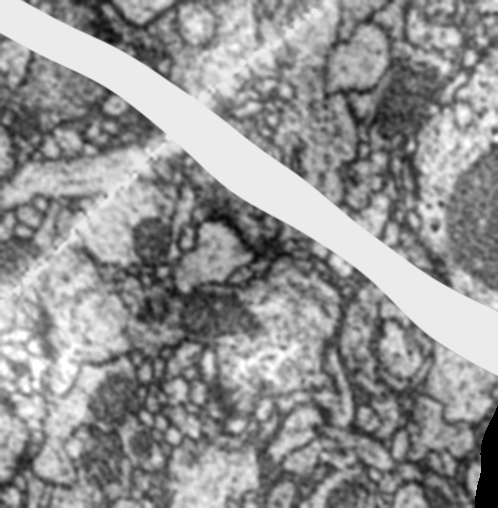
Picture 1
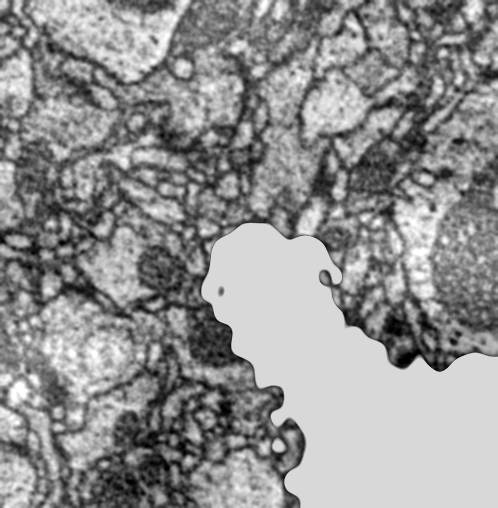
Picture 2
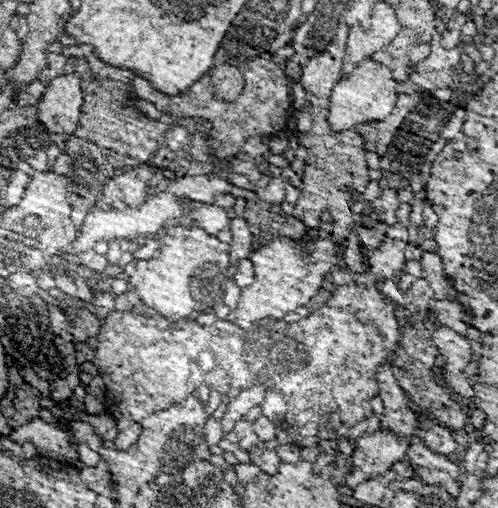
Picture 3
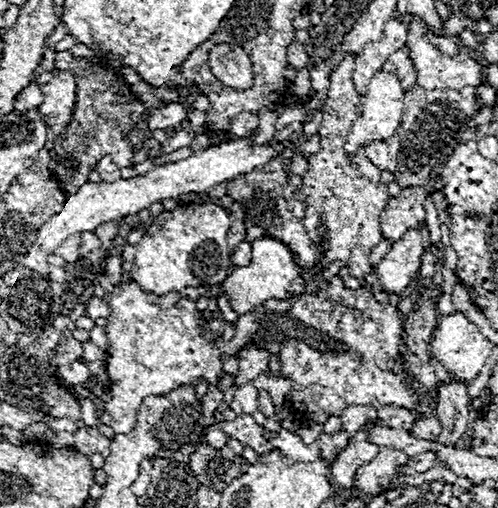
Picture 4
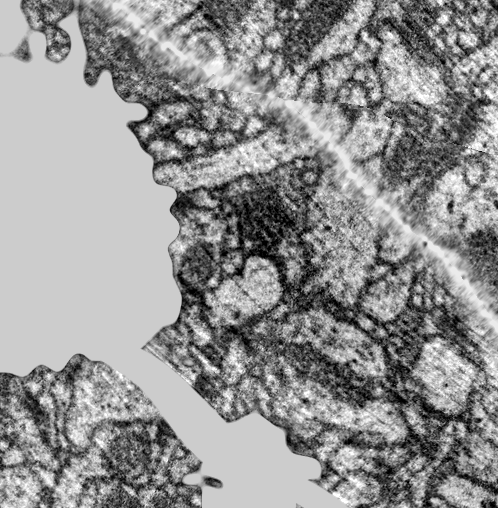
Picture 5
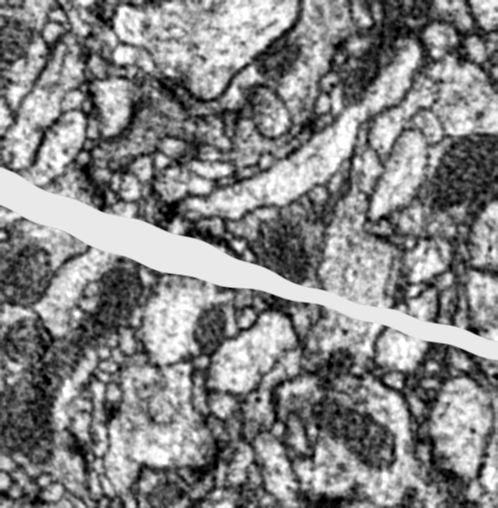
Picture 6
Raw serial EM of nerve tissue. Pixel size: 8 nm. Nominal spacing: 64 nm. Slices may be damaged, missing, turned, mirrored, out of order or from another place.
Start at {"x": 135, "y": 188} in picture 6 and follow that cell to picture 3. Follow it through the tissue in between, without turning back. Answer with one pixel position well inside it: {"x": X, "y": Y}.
{"x": 111, "y": 194}

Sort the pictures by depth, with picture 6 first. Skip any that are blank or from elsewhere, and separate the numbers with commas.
6, 5, 4, 1, 3, 2

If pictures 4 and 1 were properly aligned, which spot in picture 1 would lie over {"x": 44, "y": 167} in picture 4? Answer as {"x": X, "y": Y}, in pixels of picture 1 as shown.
{"x": 0, "y": 122}

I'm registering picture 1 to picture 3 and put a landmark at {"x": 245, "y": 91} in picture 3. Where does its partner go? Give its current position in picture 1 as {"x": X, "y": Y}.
{"x": 212, "y": 30}

